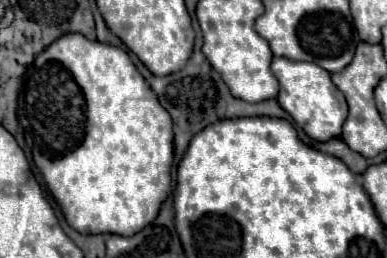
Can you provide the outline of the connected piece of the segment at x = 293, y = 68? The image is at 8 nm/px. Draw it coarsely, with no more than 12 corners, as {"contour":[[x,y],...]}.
{"contour":[[273,58],[281,108],[313,140],[341,136],[347,102],[311,62]]}

